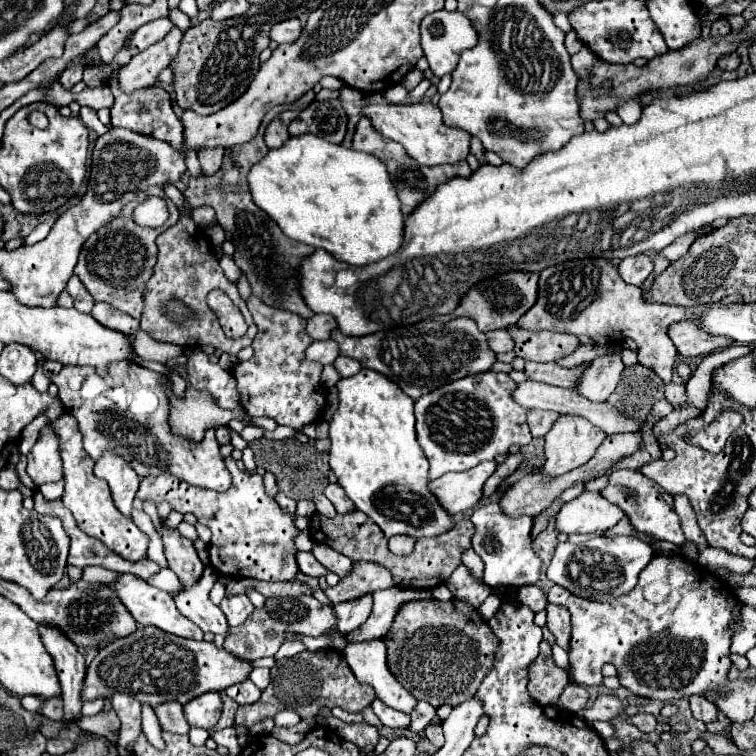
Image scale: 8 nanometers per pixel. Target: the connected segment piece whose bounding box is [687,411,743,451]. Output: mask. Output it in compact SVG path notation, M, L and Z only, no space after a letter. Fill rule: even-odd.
M725 411L725 413L720 413L707 429L692 431L687 437L691 443L699 445L703 449L721 451L725 447L729 435L741 425L741 421L743 421L743 417L739 413Z

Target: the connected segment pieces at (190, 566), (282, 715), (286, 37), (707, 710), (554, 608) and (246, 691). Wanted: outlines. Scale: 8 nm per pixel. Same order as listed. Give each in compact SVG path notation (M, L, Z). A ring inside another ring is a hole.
M165 525L159 529L163 535L163 545L165 545L165 555L169 567L177 573L179 581L183 587L191 587L201 579L205 567L189 539L185 539L179 531L167 531Z
M285 709L275 715L274 724L275 727L288 728L296 725L297 723L299 723L300 720L300 715L298 713L295 713L293 709Z
M287 19L273 27L271 39L277 43L293 43L297 41L297 37L301 37L301 31L303 31L303 25L299 19Z
M691 695L689 703L691 703L691 711L693 711L695 719L701 719L705 723L715 719L717 707L713 707L713 703L709 703L709 699L705 699L703 695Z
M547 605L547 627L555 635L555 641L567 649L569 647L569 611L561 605Z
M245 681L245 683L235 683L233 687L225 689L227 695L231 699L235 699L239 705L247 705L247 703L255 703L261 697L261 689L253 683L253 681Z

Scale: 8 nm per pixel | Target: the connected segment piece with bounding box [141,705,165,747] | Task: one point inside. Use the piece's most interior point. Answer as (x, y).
(151, 729)

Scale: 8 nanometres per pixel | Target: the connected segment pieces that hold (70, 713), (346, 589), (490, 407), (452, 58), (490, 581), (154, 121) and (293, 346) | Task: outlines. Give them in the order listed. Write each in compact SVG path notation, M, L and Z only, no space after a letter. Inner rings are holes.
M39 623L39 633L45 649L55 661L55 669L61 683L61 697L65 701L65 717L63 721L71 721L81 715L81 687L85 677L85 659L79 653L73 643L69 643L69 637L63 631L57 631L55 627L49 627L47 623Z
M361 561L361 563L353 563L353 569L349 571L349 575L339 579L335 587L327 589L327 597L335 605L341 601L357 599L377 589L389 589L391 585L393 585L393 579L389 575L389 569L381 567L379 563Z
M481 373L457 379L415 401L417 441L429 459L429 481L449 471L467 471L481 461L505 455L513 443L531 443L525 407L517 405L511 391L517 385L507 373Z
M441 9L425 15L421 21L421 47L437 77L451 73L457 67L461 51L473 47L477 39L473 23L459 11ZM435 25L443 25L443 35L431 35L429 29Z
M487 503L477 507L469 515L471 523L475 525L473 533L473 549L477 555L481 555L485 569L483 569L483 581L491 587L523 587L537 583L541 575L543 561L535 555L531 547L531 527L533 519L529 515L519 515L517 519L509 519L505 511L501 511L499 503Z
M111 71L107 77L107 85L113 91L113 107L111 107L111 125L113 127L125 127L131 129L135 133L141 135L149 135L161 141L169 141L173 147L181 147L183 141L183 125L179 121L179 117L173 111L171 105L171 95L161 87L161 85L151 85L151 87L143 87L141 91L133 91L133 93L125 93L121 91L121 85L117 83L117 71Z
M255 295L247 299L247 309L251 311L255 325L257 325L257 335L253 339L253 359L237 363L233 369L233 377L237 379L237 389L241 393L241 407L253 415L253 417L271 417L279 425L287 425L293 429L301 429L307 423L318 421L321 416L320 411L326 405L326 396L321 395L321 363L313 363L305 359L305 347L311 343L311 337L305 333L305 319L299 315L293 315L291 311L277 311L275 307L269 307L261 303Z

